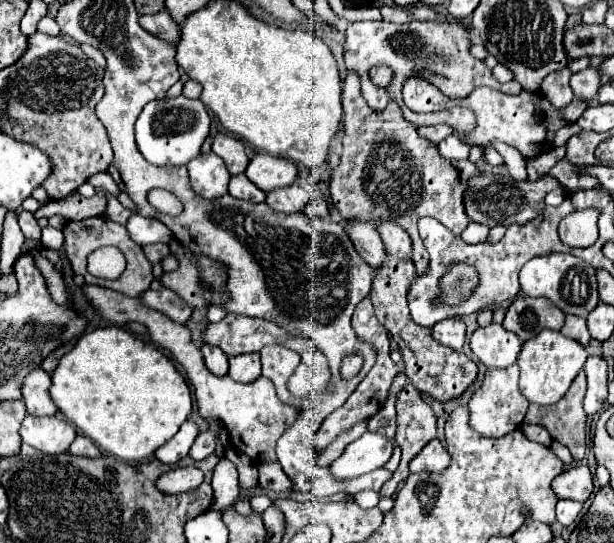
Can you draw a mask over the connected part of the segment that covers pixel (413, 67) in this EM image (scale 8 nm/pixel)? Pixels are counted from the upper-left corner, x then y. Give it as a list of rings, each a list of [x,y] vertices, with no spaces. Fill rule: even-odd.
[[[358,21],[358,23],[350,23],[346,29],[344,61],[346,61],[348,69],[358,71],[360,81],[362,81],[362,95],[372,109],[376,109],[376,111],[384,109],[390,101],[394,101],[402,107],[404,117],[418,127],[446,123],[446,125],[454,127],[456,133],[464,133],[474,127],[472,111],[452,107],[448,111],[438,111],[438,113],[414,113],[412,109],[402,105],[400,89],[402,89],[404,77],[420,75],[420,77],[426,77],[430,83],[434,83],[448,97],[466,97],[476,87],[484,87],[484,85],[494,87],[506,95],[518,95],[522,91],[522,85],[518,85],[518,81],[510,81],[504,85],[496,83],[492,79],[490,69],[480,59],[474,59],[468,53],[468,47],[470,47],[470,41],[466,37],[466,27],[458,21],[428,21],[428,23],[412,21],[406,25],[394,25],[388,21]],[[376,63],[384,63],[394,71],[392,83],[384,89],[376,87],[368,75]]]

